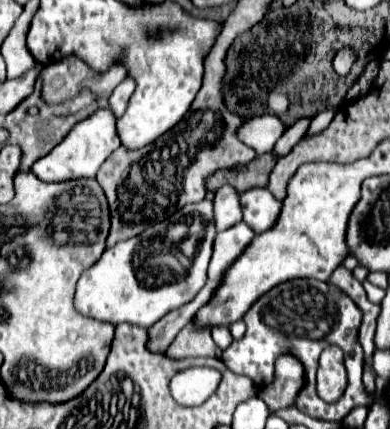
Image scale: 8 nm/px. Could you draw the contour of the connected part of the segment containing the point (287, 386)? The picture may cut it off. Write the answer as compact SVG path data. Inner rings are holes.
M285 353L275 361L275 377L271 385L265 385L259 391L259 397L267 403L271 413L287 409L295 403L303 383L305 383L303 363L295 355Z

